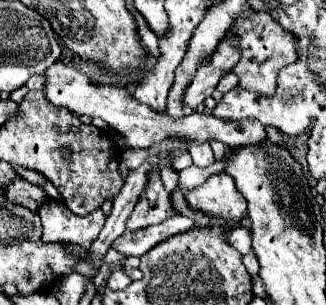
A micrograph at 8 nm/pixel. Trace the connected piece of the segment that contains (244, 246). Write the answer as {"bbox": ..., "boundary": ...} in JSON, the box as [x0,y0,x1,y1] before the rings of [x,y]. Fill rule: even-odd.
{"bbox":[229,226,251,256],"boundary":[[[237,226],[231,234],[229,234],[229,240],[233,242],[233,246],[245,256],[251,252],[251,232],[243,226]]]}

